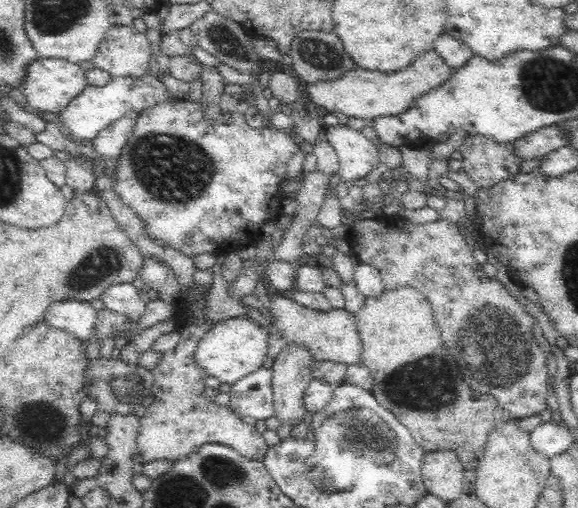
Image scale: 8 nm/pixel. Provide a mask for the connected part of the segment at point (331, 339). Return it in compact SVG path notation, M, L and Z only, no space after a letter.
M268 294L267 309L271 314L271 329L281 331L287 343L297 342L307 346L316 361L357 365L363 361L363 344L357 327L356 315L344 308L331 308L326 311L311 311L295 303L289 294Z

